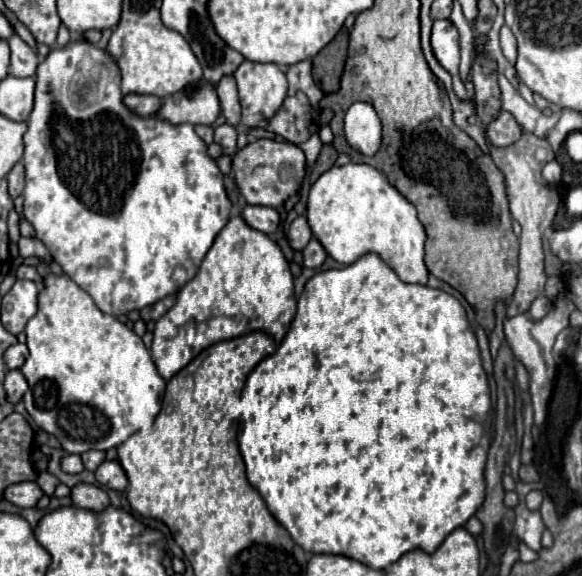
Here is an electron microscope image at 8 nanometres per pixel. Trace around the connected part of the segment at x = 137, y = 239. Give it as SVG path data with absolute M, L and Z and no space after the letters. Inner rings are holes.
M79 37L65 47L55 47L51 53L45 57L43 63L37 67L37 81L35 81L35 107L27 119L27 133L23 137L25 143L25 153L23 153L23 165L25 165L25 219L35 227L37 239L45 243L49 249L51 257L63 267L63 271L81 287L85 289L95 305L107 313L107 315L127 315L129 311L141 311L147 305L153 305L155 301L161 301L167 295L175 295L187 281L195 277L199 271L199 265L213 245L217 233L225 227L225 223L231 217L231 201L225 193L223 187L223 173L219 171L215 159L207 155L207 145L197 137L193 125L171 125L159 117L139 117L131 113L123 105L123 93L119 89L121 83L121 73L113 57L105 51L99 49L97 45L89 43L85 37Z

